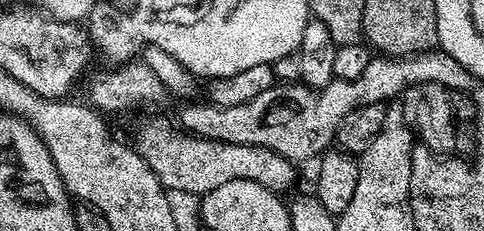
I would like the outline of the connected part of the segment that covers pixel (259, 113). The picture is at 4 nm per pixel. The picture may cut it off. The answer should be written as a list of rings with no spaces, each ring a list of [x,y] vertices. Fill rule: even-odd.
[[[303,82],[295,83],[289,88],[273,86],[270,90],[262,90],[258,98],[250,98],[250,102],[242,102],[242,106],[219,108],[211,102],[188,104],[180,112],[179,123],[194,136],[205,136],[218,142],[262,146],[293,162],[308,160],[311,156],[319,157],[329,147],[329,137],[340,125],[337,113],[341,111],[342,96],[334,90],[332,83],[319,91]]]

